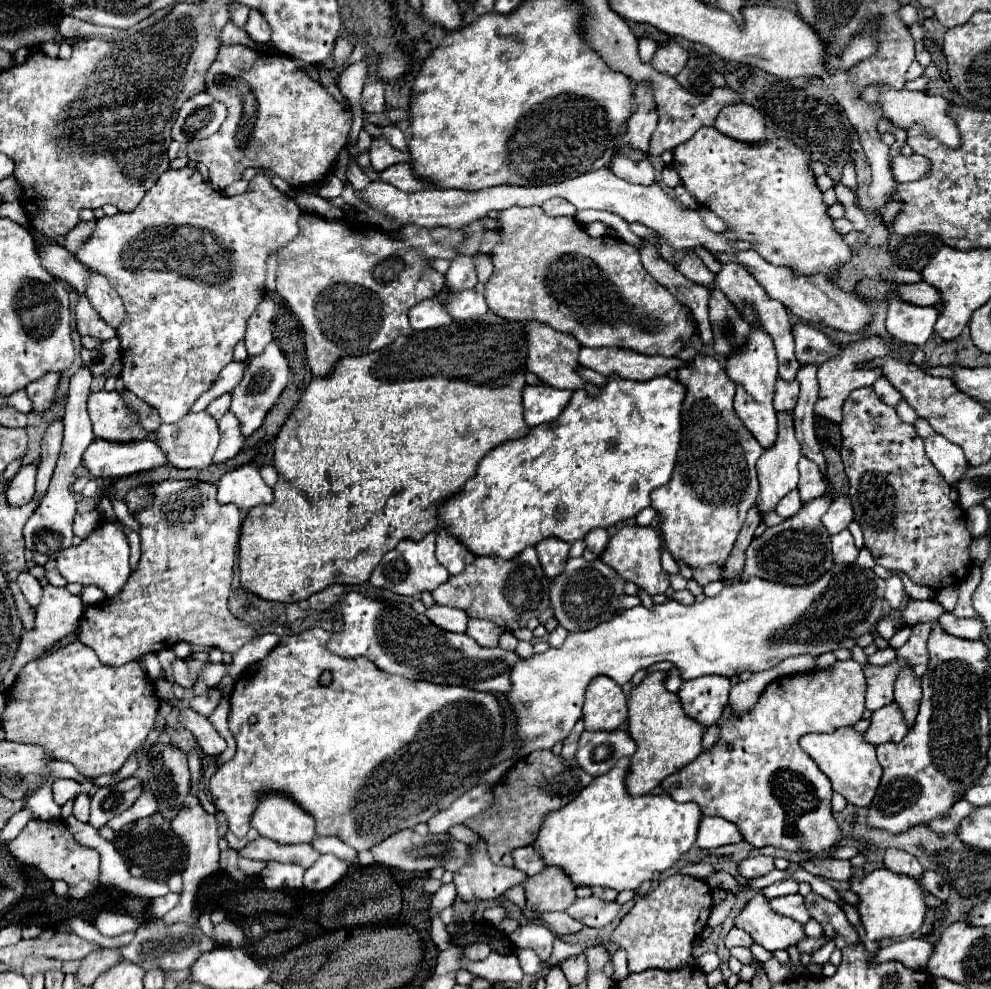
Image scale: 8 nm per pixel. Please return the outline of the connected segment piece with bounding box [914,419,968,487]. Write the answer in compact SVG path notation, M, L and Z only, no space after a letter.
M920 419L914 427L916 427L918 435L924 439L926 455L930 457L934 467L940 471L940 475L944 477L944 481L948 485L956 487L956 481L960 481L960 477L964 475L964 469L968 469L962 449L958 445L950 443L946 437L938 435L924 419Z

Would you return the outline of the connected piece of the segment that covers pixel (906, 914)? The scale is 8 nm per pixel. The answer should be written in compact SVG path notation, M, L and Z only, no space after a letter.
M882 867L862 877L852 877L850 889L860 899L860 905L856 909L860 913L860 923L870 941L906 937L920 929L922 919L926 915L926 903L924 903L926 891L920 885L920 881L906 875L896 875Z

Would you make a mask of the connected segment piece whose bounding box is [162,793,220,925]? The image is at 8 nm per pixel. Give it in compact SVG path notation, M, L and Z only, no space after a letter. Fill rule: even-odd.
M188 793L186 801L184 801L184 805L182 805L182 809L180 809L180 813L178 813L176 819L172 821L172 831L174 831L174 833L178 835L178 839L186 845L188 865L186 865L186 869L184 869L184 873L182 873L182 877L184 877L182 899L180 899L180 903L178 903L174 909L170 909L170 911L162 917L162 921L166 921L166 923L196 925L196 921L198 921L198 911L196 911L196 907L194 907L194 897L196 897L198 883L220 867L220 865L218 865L218 857L220 857L220 849L218 849L218 841L220 841L220 837L218 837L218 821L214 819L214 815L208 815L208 813L204 811L204 807L200 805L200 801L198 801L192 793Z

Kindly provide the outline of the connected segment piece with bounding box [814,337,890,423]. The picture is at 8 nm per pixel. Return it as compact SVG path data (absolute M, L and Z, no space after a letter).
M870 337L870 339L862 339L858 343L844 345L840 355L836 355L832 361L822 363L818 367L818 383L820 383L820 395L818 397L820 399L816 401L814 415L822 417L822 419L828 419L832 423L840 423L843 418L842 403L850 395L850 391L866 387L866 385L872 385L880 377L880 369L862 369L858 365L864 363L864 361L870 361L870 359L886 357L886 355L890 355L890 349L886 347L886 343L880 337Z

